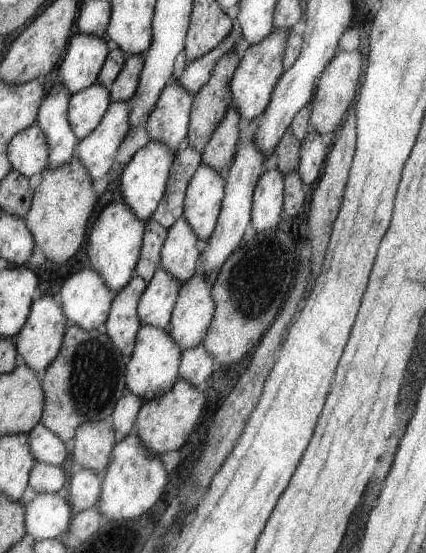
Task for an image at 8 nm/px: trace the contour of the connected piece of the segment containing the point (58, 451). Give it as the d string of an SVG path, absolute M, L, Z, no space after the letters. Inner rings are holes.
M41 422L32 427L29 432L29 445L31 455L38 463L50 463L64 467L66 459L70 458L70 448L57 434L54 434L51 430L48 430Z

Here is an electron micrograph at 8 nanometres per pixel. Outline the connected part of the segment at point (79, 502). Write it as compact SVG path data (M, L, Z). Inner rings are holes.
M79 468L70 476L69 501L76 514L98 504L102 481L101 475L96 471L84 468Z

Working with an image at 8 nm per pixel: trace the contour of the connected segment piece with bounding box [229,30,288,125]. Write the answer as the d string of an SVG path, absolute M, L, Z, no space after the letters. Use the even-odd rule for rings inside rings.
M278 30L276 34L271 34L270 37L264 38L260 44L249 46L244 56L242 56L240 64L236 67L235 73L230 79L229 87L233 96L232 104L242 115L244 125L254 124L267 110L275 86L286 72L283 59L287 41L288 31Z

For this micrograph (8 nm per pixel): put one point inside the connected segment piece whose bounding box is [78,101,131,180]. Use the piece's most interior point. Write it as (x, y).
(98, 150)

